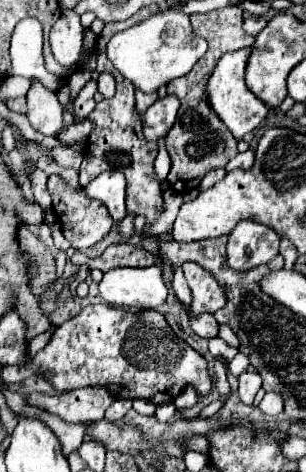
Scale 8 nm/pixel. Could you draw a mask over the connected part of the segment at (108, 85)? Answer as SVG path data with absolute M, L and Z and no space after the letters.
M107 71L105 73L99 73L97 83L99 83L99 91L103 93L105 99L109 99L109 97L115 95L115 79L113 79L111 73L107 73Z

